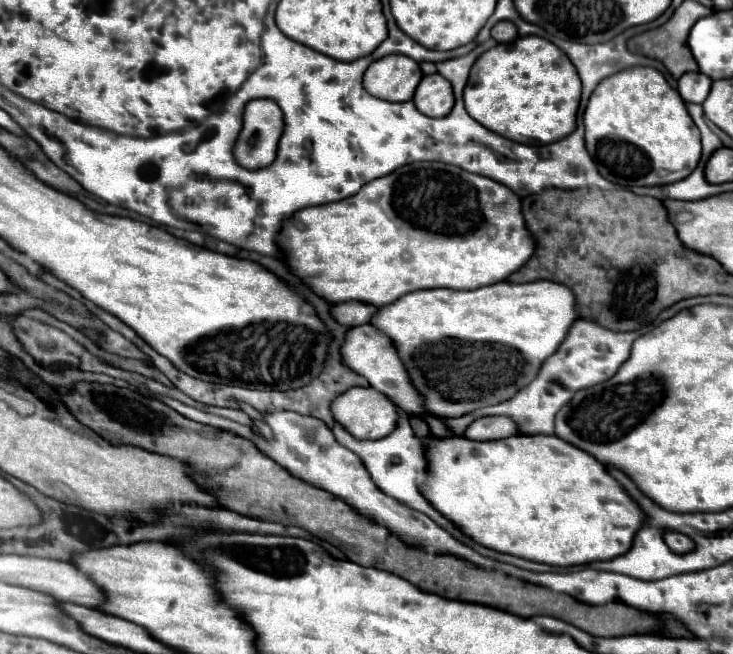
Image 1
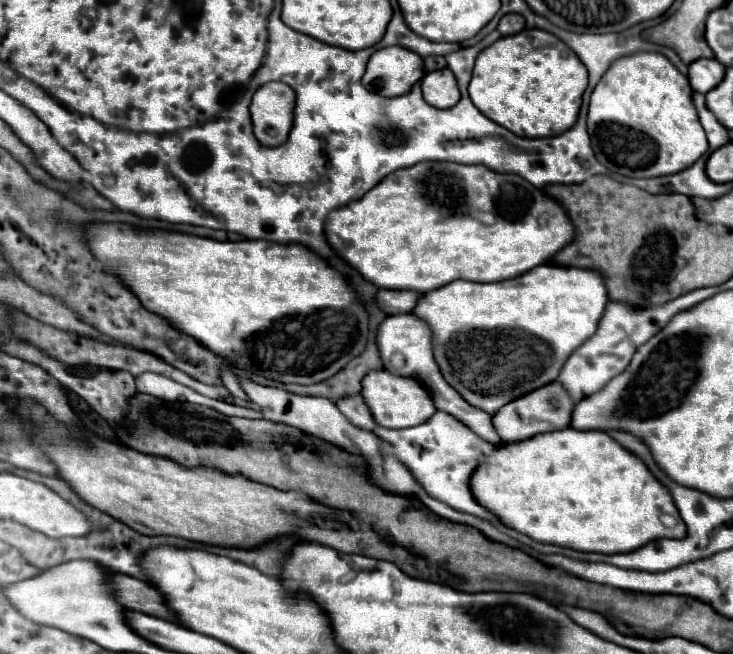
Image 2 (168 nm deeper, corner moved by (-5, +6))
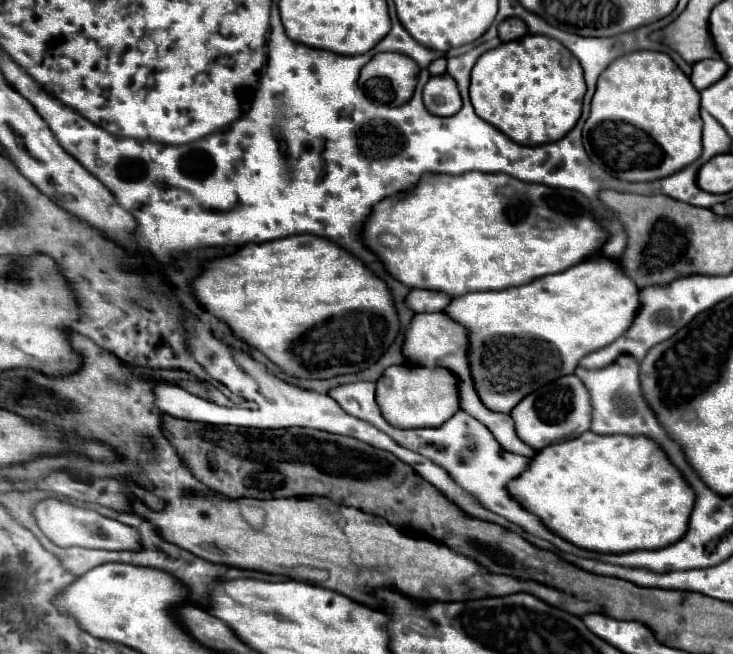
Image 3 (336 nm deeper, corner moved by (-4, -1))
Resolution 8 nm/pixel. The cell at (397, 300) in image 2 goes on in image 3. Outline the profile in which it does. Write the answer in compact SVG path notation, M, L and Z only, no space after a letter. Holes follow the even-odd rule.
M410 290L404 302L412 312L442 312L442 308L448 306L450 296L432 290Z

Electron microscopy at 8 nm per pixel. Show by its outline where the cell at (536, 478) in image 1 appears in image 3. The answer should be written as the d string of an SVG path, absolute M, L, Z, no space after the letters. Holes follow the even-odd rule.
M584 432L578 438L542 448L530 458L522 474L510 482L508 492L512 500L538 516L556 536L578 548L602 554L656 550L678 542L686 532L694 502L694 492L654 442L648 438L600 436L594 432Z

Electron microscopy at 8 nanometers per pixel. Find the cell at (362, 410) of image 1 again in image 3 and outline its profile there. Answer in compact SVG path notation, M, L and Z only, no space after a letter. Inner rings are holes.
M390 366L376 382L376 402L384 420L394 428L434 428L458 412L452 374L446 370L422 370L418 366Z

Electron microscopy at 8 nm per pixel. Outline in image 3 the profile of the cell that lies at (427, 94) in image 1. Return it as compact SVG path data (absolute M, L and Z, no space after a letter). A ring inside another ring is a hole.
M450 74L432 76L422 90L422 98L430 114L436 116L452 116L462 108L456 80Z

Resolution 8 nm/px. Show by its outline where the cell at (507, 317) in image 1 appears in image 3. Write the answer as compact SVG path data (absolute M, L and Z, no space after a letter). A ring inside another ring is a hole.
M590 258L570 266L560 274L542 276L524 286L496 292L468 292L464 296L452 298L442 312L468 332L468 366L478 398L488 410L508 414L534 390L556 378L574 374L582 356L604 348L622 336L628 330L636 310L638 288L624 278L614 260Z

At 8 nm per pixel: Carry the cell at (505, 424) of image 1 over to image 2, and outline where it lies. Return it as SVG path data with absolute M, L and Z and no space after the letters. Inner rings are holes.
M547 383L511 403L507 403L505 407L501 407L501 411L497 411L493 415L493 425L497 429L497 433L503 437L503 441L507 443L517 443L517 441L525 441L531 439L539 433L549 433L549 431L559 431L569 427L571 423L571 409L575 407L571 395L567 393L567 389L559 383Z

